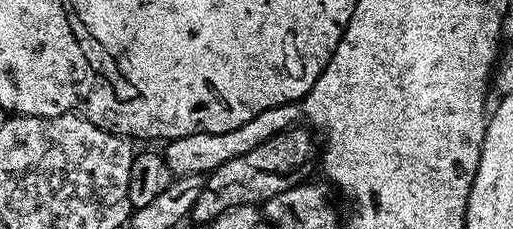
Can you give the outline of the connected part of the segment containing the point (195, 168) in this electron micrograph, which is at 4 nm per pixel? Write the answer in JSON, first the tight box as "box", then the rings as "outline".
{"box":[161,104,299,178],"outline":[[[298,104],[278,105],[269,111],[261,111],[261,115],[253,115],[249,123],[241,123],[241,127],[233,127],[233,131],[221,131],[220,133],[194,133],[178,137],[166,142],[161,156],[171,168],[172,178],[198,177],[213,172],[221,163],[229,163],[229,159],[237,159],[237,155],[245,155],[245,151],[253,151],[265,139],[282,133],[284,129],[292,128],[299,117]]]}

